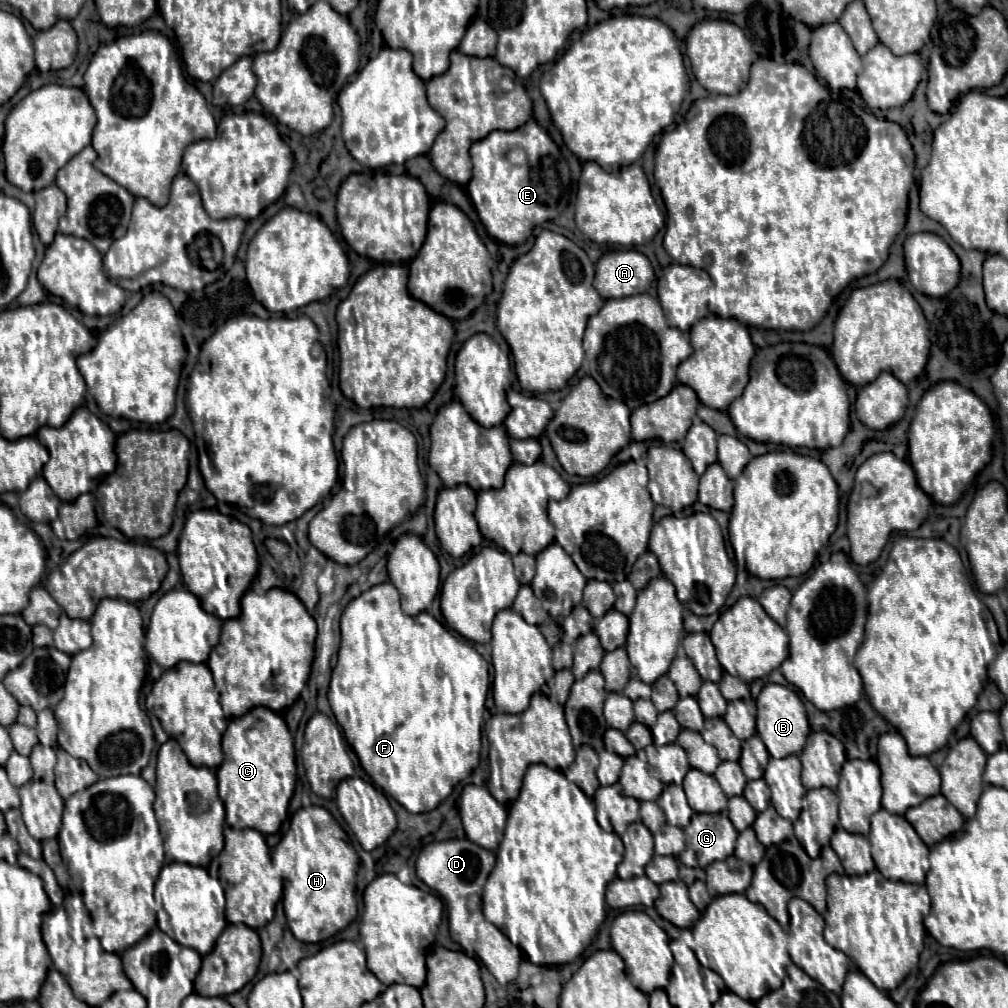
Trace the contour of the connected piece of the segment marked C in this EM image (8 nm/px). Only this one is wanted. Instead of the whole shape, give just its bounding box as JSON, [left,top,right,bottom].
[216,706,296,834]

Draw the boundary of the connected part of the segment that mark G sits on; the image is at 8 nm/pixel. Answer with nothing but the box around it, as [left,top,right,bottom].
[680,814,738,868]

